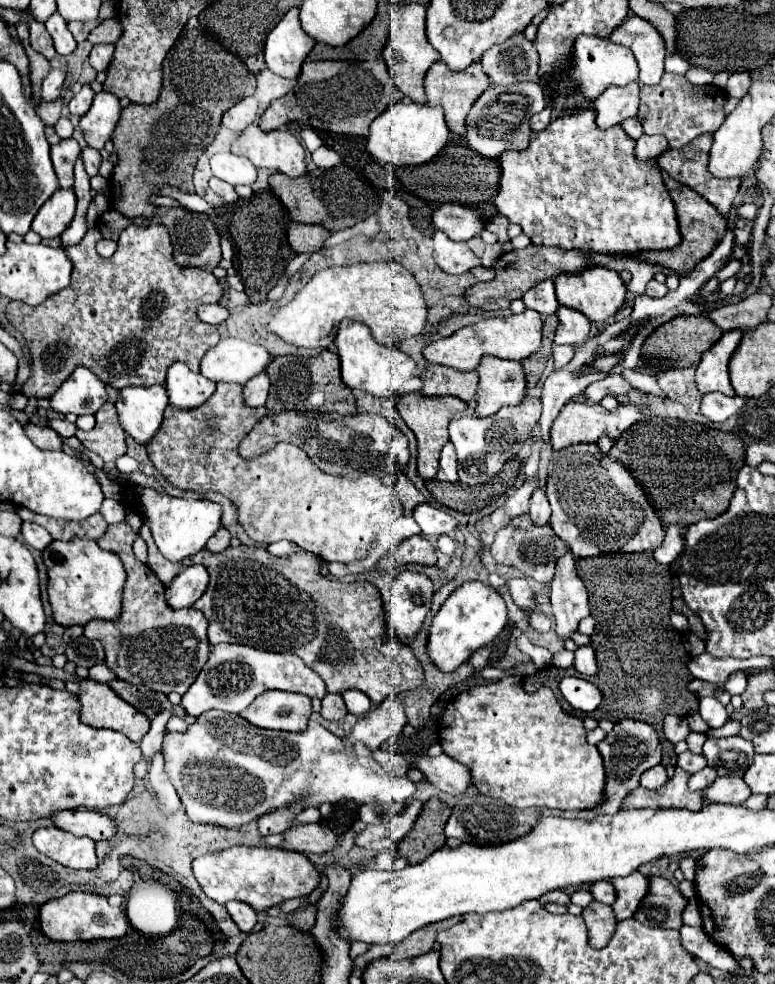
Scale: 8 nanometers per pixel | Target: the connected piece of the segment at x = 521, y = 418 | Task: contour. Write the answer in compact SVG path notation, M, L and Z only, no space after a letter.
M524 399L522 403L514 407L502 407L492 417L480 419L480 417L460 417L454 419L448 427L450 441L456 447L458 453L458 475L460 483L464 485L484 485L492 477L498 475L498 469L502 471L504 463L510 461L520 447L528 441L530 431L536 427L538 417L542 411L540 399Z

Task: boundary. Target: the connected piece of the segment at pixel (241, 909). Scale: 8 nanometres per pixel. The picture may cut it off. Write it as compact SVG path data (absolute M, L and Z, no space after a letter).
M228 901L226 909L228 909L230 917L234 919L234 923L238 925L240 931L250 933L254 929L254 925L256 925L256 911L250 905L246 905L242 901Z

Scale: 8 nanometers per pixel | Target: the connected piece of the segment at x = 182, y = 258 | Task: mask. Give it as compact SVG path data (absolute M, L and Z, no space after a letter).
M160 207L156 217L152 217L152 223L166 225L170 233L170 241L174 247L174 261L178 267L198 267L204 271L214 271L222 259L220 253L220 239L210 223L210 219L202 213L188 211L184 207Z

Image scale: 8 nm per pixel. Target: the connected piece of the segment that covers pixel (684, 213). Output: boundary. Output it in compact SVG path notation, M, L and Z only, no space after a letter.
M680 185L678 189L670 191L670 197L674 201L676 207L676 215L678 215L678 225L680 225L680 235L682 235L682 243L674 249L666 249L666 251L644 251L644 253L620 253L620 255L612 255L612 257L628 257L628 259L638 259L650 265L662 265L666 269L676 271L678 275L684 275L688 271L694 269L696 263L700 263L704 257L708 257L712 253L712 249L722 241L724 233L726 233L726 219L720 217L712 205L708 201L704 201L704 197L700 197L696 191Z

